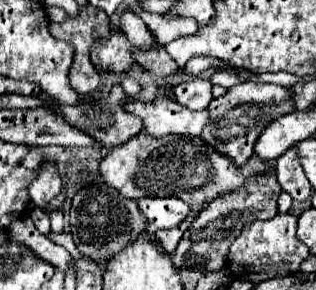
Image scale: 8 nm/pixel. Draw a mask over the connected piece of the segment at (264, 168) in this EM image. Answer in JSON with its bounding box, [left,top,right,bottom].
[100,134,272,208]

